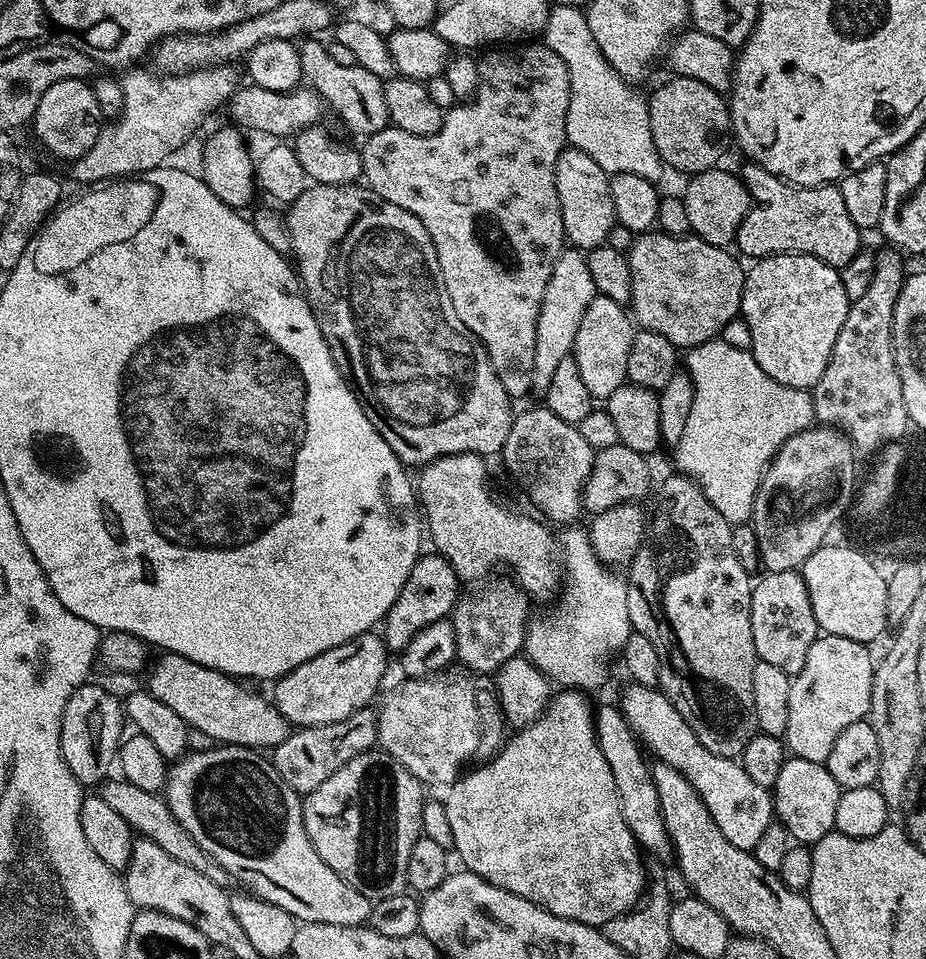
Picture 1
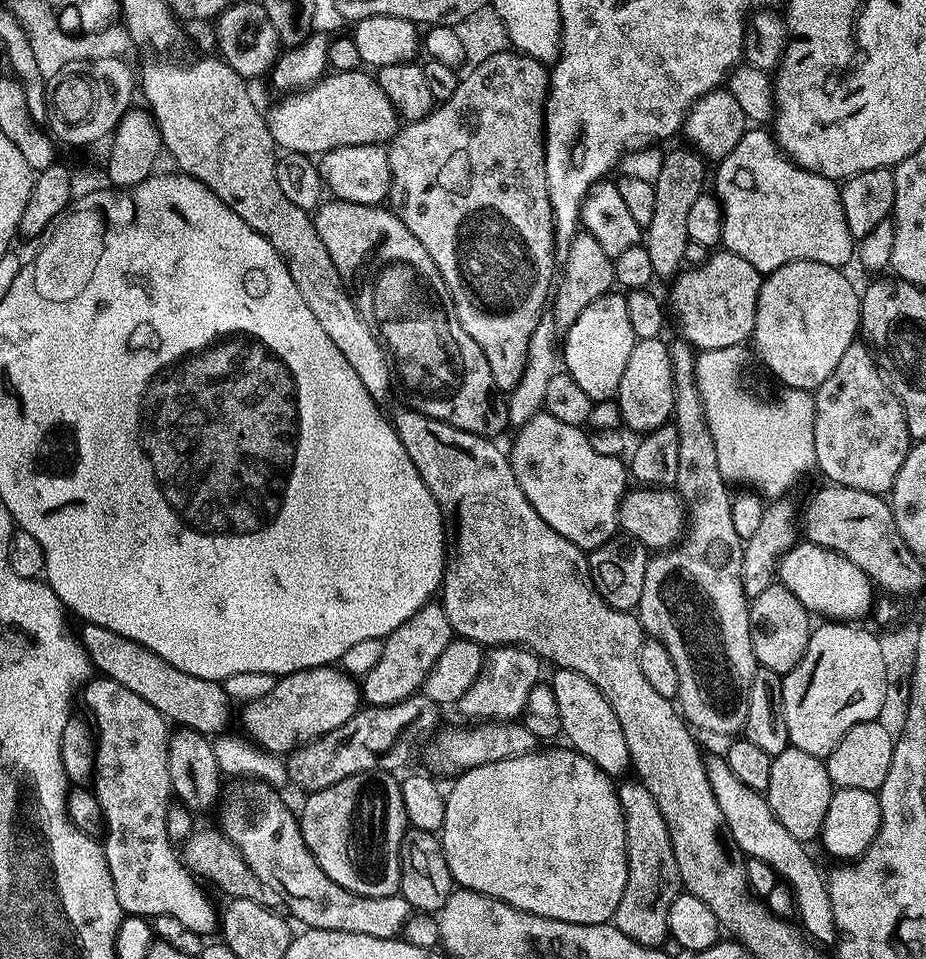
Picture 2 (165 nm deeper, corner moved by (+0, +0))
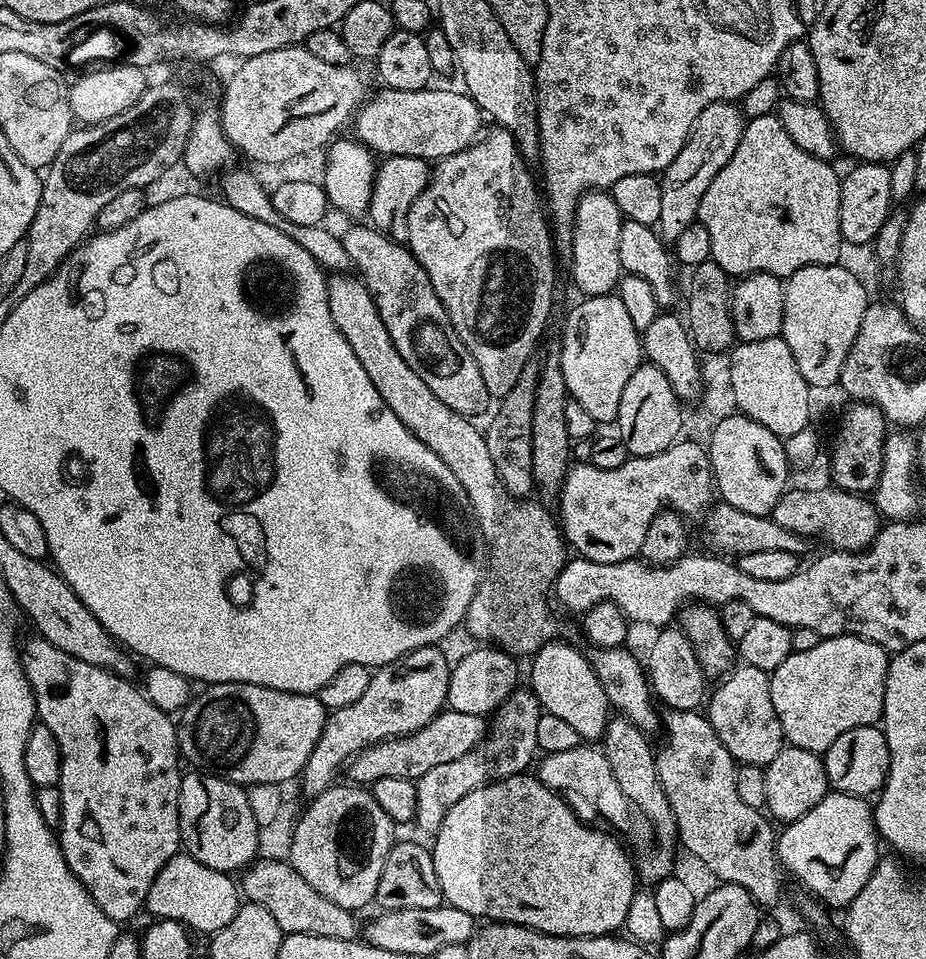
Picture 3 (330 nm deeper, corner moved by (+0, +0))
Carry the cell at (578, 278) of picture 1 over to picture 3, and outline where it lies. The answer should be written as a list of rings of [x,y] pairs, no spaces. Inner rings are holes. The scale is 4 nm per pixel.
[[[589,190],[578,202],[572,224],[572,280],[585,297],[609,295],[619,285],[622,269],[618,258],[618,234],[622,232],[624,215],[618,210],[611,191]]]

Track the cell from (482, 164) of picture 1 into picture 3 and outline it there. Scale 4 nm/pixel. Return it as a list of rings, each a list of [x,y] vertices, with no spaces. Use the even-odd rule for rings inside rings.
[[[492,126],[489,129],[489,132],[487,129],[480,139],[466,150],[450,154],[445,160],[435,161],[428,178],[428,185],[424,187],[422,194],[418,194],[414,206],[410,206],[406,247],[414,254],[422,270],[426,270],[428,281],[434,286],[434,294],[438,294],[458,338],[462,338],[466,350],[470,350],[474,362],[478,362],[478,371],[482,373],[482,382],[486,382],[489,397],[502,398],[510,394],[510,390],[514,390],[514,382],[522,378],[522,370],[533,359],[532,351],[535,350],[536,343],[539,342],[540,335],[548,324],[548,315],[552,312],[552,295],[556,292],[556,260],[552,257],[554,236],[550,231],[545,209],[542,207],[542,192],[538,187],[537,177],[535,180],[531,170],[528,169],[531,168],[529,161],[525,160],[524,155],[516,149],[514,138],[505,128]]]

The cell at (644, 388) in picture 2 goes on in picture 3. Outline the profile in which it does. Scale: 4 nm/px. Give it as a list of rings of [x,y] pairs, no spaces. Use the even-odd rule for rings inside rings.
[[[642,362],[634,374],[630,374],[630,382],[622,390],[622,402],[618,406],[618,414],[614,421],[622,442],[626,442],[629,457],[653,456],[681,439],[680,427],[684,424],[682,402],[674,394],[674,386],[670,386],[670,378],[658,370],[658,366]]]

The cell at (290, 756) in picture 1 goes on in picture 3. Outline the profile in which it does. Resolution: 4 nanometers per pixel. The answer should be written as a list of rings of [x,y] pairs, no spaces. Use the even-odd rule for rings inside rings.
[[[442,710],[422,730],[414,730],[405,736],[395,736],[392,740],[383,740],[362,749],[346,765],[346,776],[353,785],[371,786],[376,780],[386,778],[397,780],[406,778],[415,782],[426,770],[454,762],[480,745],[488,730],[489,721],[478,714],[458,714],[451,710]]]

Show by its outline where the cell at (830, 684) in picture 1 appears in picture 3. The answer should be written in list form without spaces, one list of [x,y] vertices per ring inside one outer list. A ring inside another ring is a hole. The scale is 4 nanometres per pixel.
[[[830,636],[820,638],[815,641],[817,644],[813,648],[804,648],[793,651],[791,656],[786,658],[786,662],[782,662],[782,666],[778,666],[778,670],[774,670],[770,674],[770,698],[774,702],[774,714],[778,714],[778,722],[784,731],[785,741],[791,747],[801,748],[802,750],[810,750],[811,752],[822,754],[834,742],[834,738],[838,738],[838,734],[846,734],[846,730],[854,730],[858,726],[866,726],[867,724],[876,724],[884,715],[884,687],[886,686],[886,678],[888,677],[888,661],[889,653],[885,652],[882,646],[878,646],[874,642],[864,640],[860,636]]]

